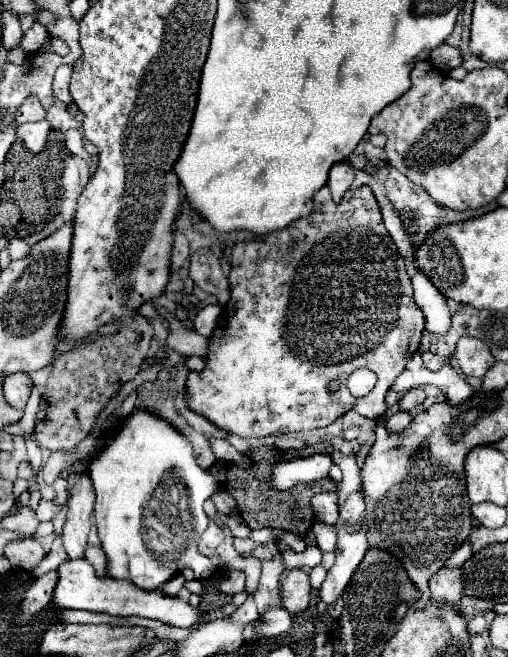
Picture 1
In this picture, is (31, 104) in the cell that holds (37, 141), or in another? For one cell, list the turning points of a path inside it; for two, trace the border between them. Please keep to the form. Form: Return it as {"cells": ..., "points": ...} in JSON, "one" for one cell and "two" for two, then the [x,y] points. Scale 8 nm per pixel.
{"cells":"two","points":[[15,127],[26,122],[39,122],[45,120]]}

